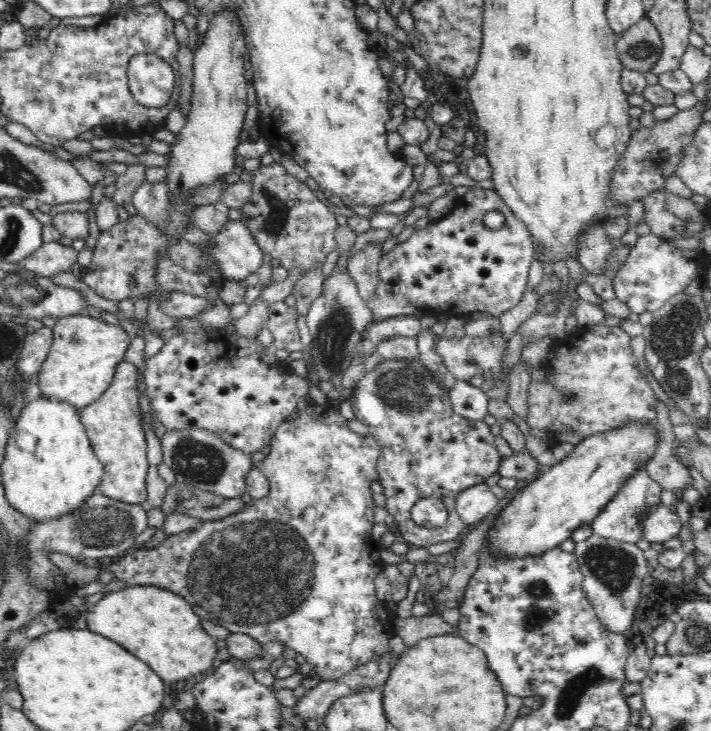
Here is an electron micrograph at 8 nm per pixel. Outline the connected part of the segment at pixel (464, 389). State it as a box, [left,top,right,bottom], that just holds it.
[449,380,489,421]

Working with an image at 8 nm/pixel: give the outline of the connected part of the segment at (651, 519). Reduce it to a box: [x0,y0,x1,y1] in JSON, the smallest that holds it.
[641,502,681,543]

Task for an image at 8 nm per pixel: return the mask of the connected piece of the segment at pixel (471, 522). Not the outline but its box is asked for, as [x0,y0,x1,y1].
[455,483,498,527]

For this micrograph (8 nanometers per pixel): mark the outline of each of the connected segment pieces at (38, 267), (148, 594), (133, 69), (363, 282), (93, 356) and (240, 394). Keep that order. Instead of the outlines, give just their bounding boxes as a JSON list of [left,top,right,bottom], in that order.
[[17,242,77,278],[86,586,218,683],[128,52,175,107],[347,243,382,301],[37,315,130,409],[145,317,309,455]]

